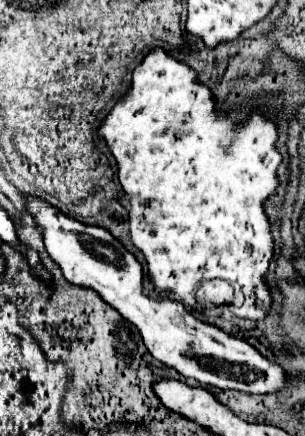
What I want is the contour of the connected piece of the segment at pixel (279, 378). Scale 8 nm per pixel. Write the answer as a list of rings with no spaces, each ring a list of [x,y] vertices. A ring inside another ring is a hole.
[[[24,196],[26,214],[32,216],[36,228],[42,230],[44,246],[50,258],[60,266],[64,278],[100,292],[102,300],[112,304],[128,322],[132,322],[148,348],[148,352],[162,364],[178,370],[184,378],[194,378],[204,386],[222,390],[238,390],[246,394],[272,394],[288,384],[286,370],[262,356],[254,346],[240,338],[232,338],[216,326],[194,318],[180,302],[170,298],[152,300],[142,294],[142,266],[140,262],[100,226],[88,226],[60,212],[40,196]]]

